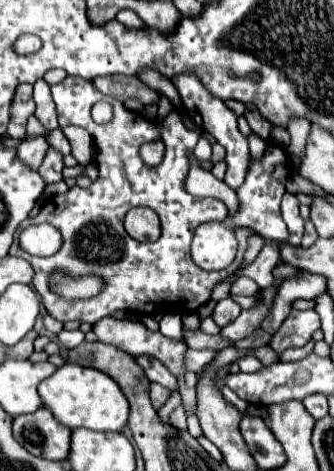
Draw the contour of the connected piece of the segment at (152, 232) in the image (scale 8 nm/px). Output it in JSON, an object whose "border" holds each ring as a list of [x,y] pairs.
{"border":[[[132,208],[124,220],[126,232],[140,242],[154,242],[160,236],[160,220],[150,208]]]}

